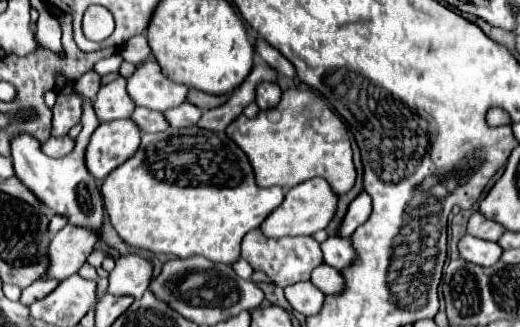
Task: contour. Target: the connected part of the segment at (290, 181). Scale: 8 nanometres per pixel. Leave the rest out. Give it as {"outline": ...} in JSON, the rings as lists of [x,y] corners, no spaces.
{"outline":[[[292,87],[282,93],[286,93],[286,99],[276,107],[258,111],[254,119],[240,115],[226,129],[228,137],[232,137],[248,155],[256,173],[256,183],[260,187],[278,185],[290,189],[306,179],[324,177],[336,195],[348,193],[356,183],[356,169],[352,163],[348,129],[342,117],[318,91]]]}

